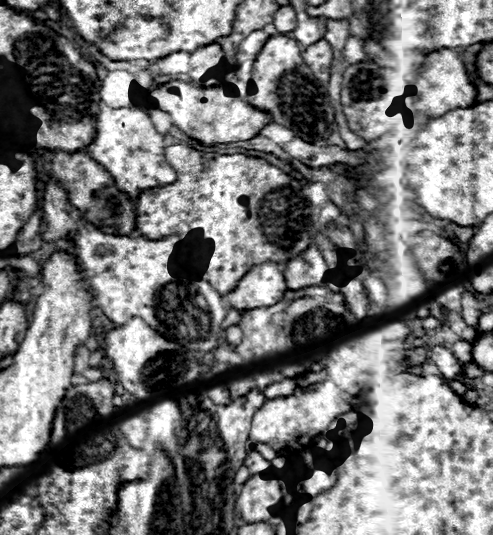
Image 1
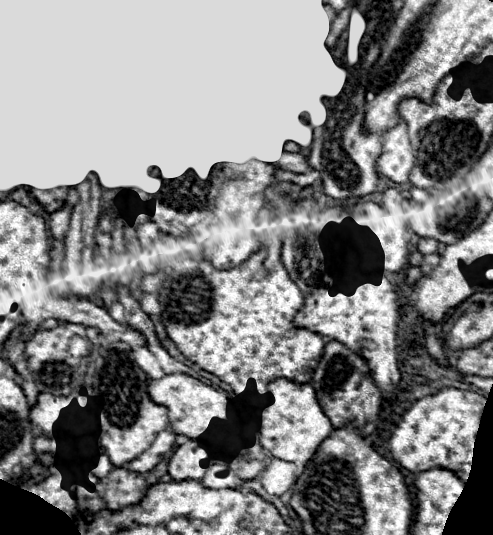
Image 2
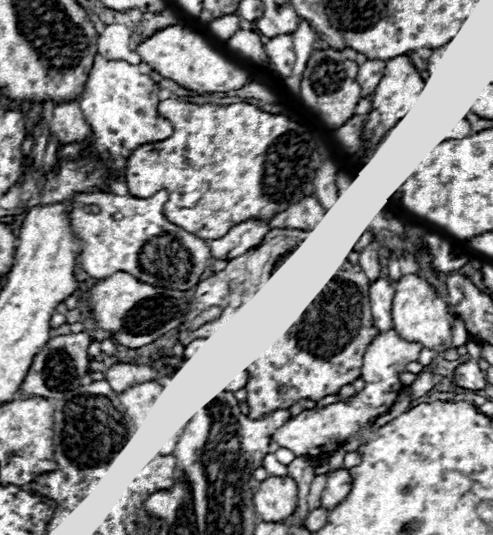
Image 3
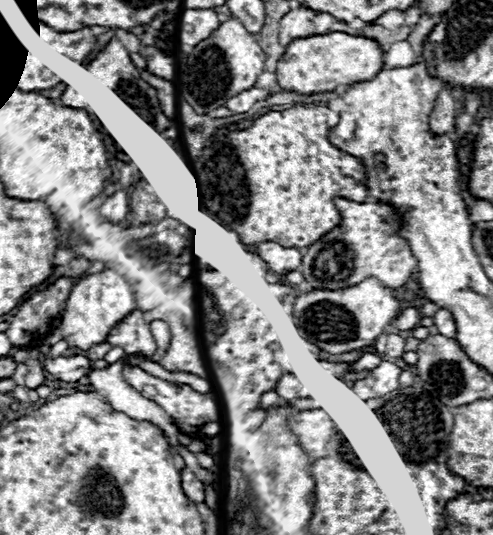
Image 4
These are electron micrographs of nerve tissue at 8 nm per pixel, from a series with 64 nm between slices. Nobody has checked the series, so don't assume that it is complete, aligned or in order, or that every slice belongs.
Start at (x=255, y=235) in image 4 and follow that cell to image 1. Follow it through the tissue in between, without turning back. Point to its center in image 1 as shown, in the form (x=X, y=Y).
(x=229, y=212)

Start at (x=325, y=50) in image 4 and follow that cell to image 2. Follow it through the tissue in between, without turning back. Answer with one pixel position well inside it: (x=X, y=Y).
(x=197, y=410)

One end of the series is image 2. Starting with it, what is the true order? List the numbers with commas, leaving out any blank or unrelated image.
2, 1, 3, 4

